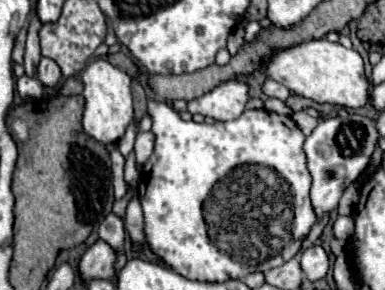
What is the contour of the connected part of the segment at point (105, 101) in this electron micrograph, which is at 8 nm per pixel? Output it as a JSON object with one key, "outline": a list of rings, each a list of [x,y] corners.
{"outline":[[[92,59],[80,77],[84,83],[82,95],[86,99],[84,119],[82,119],[84,131],[104,145],[118,143],[124,137],[124,131],[134,117],[132,91],[130,91],[132,77],[128,73],[124,73],[122,69],[114,67],[112,63],[108,63],[108,59]]]}

